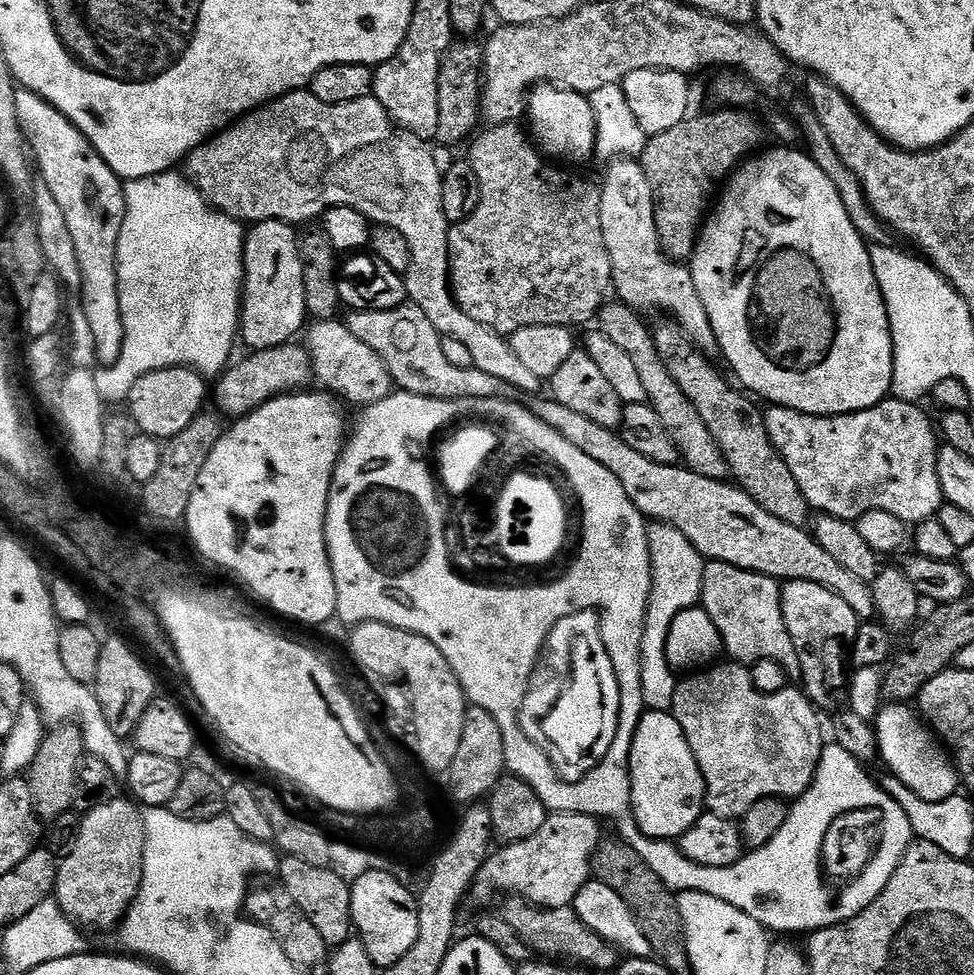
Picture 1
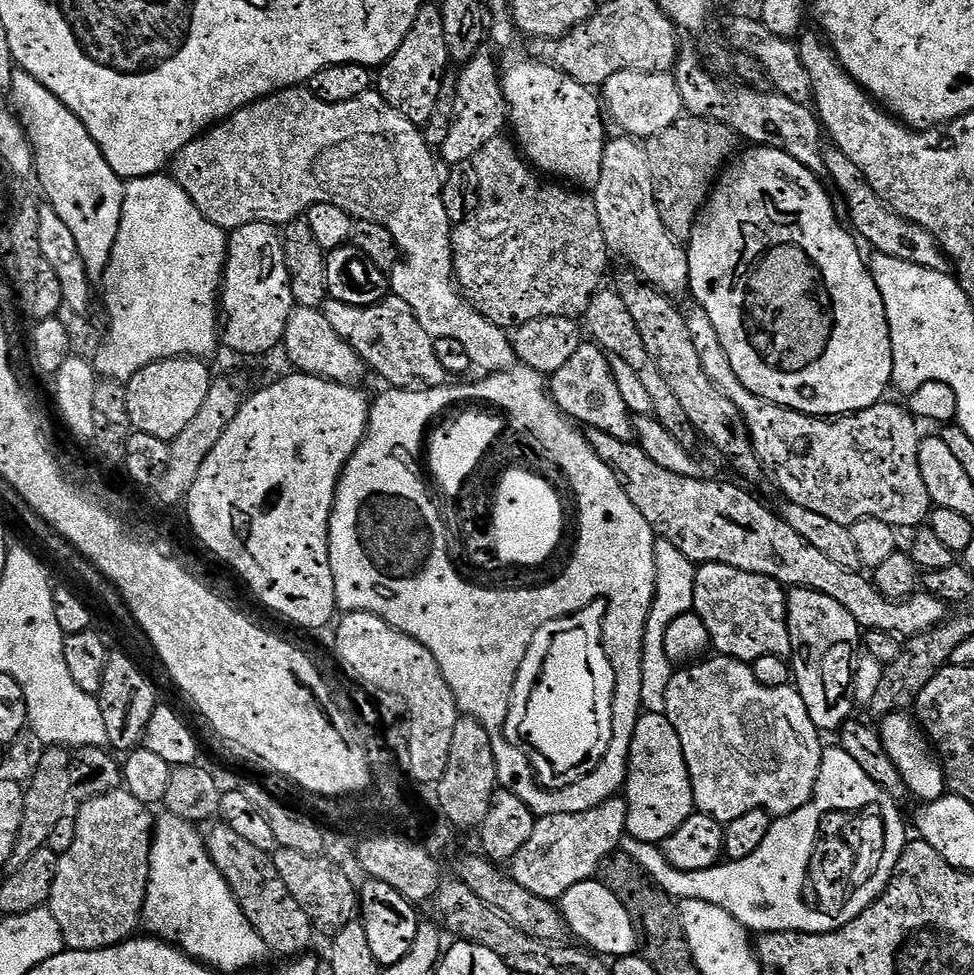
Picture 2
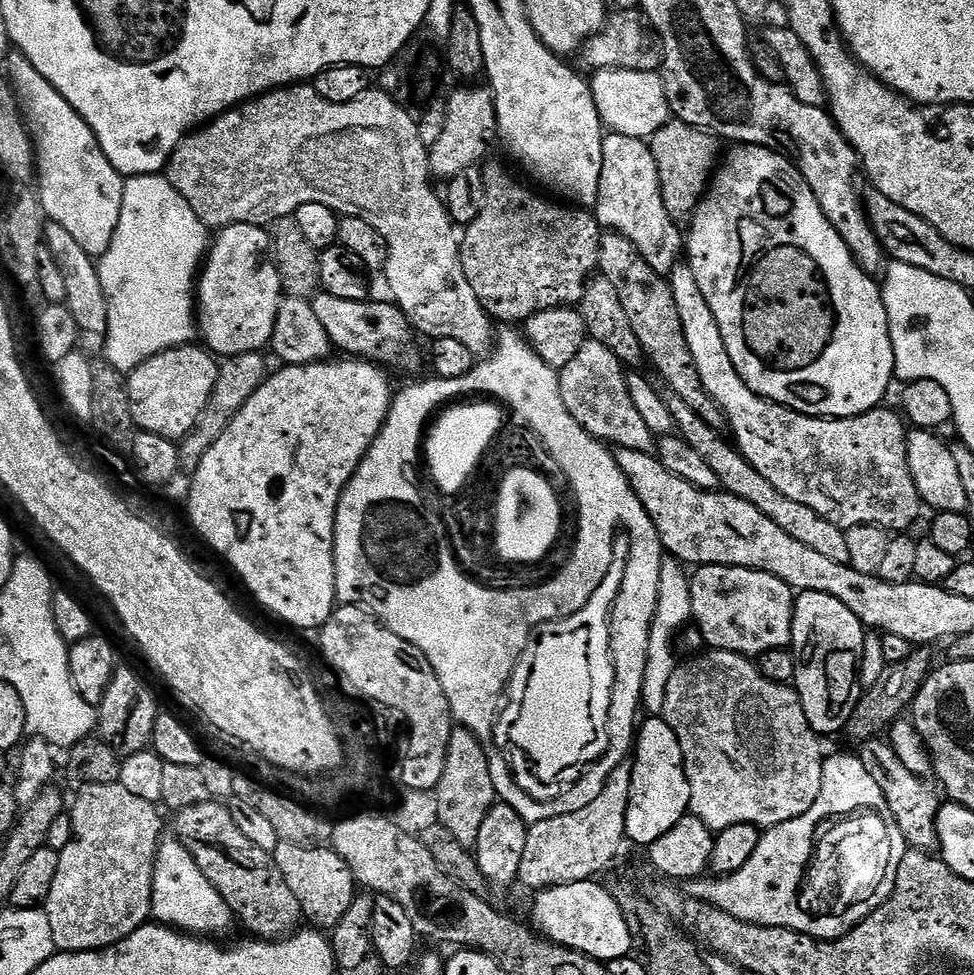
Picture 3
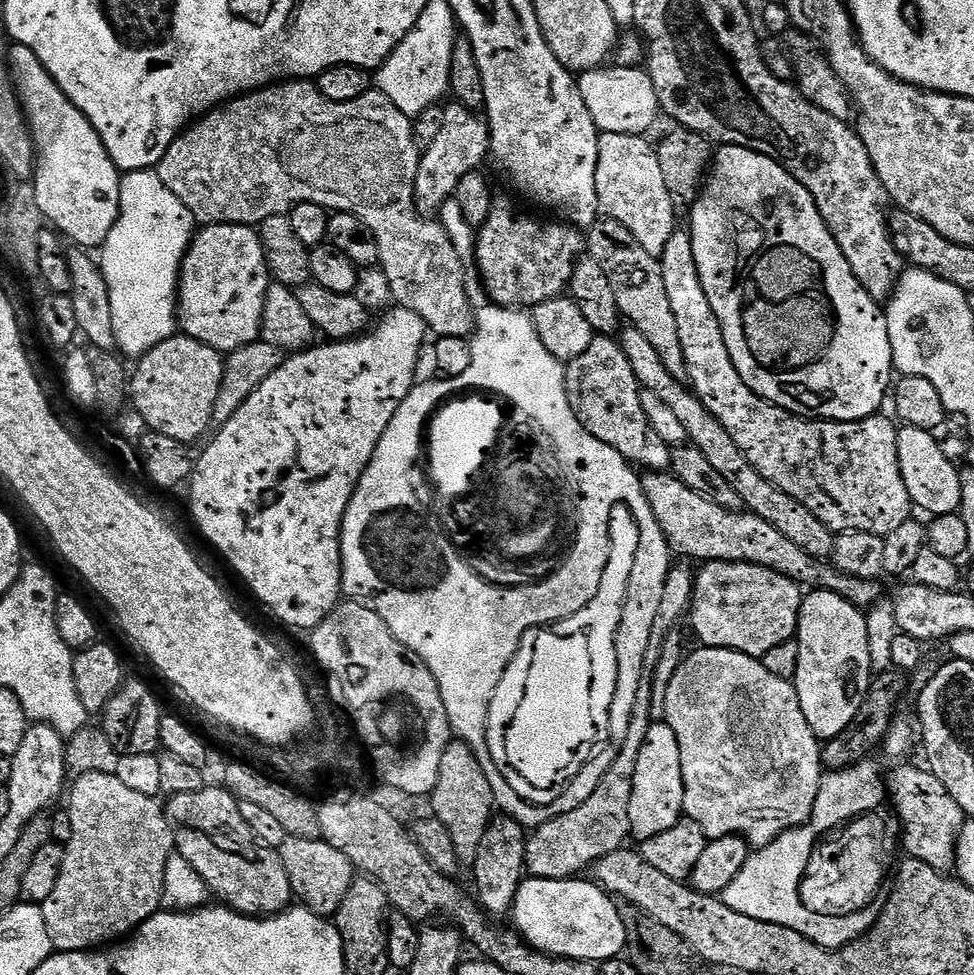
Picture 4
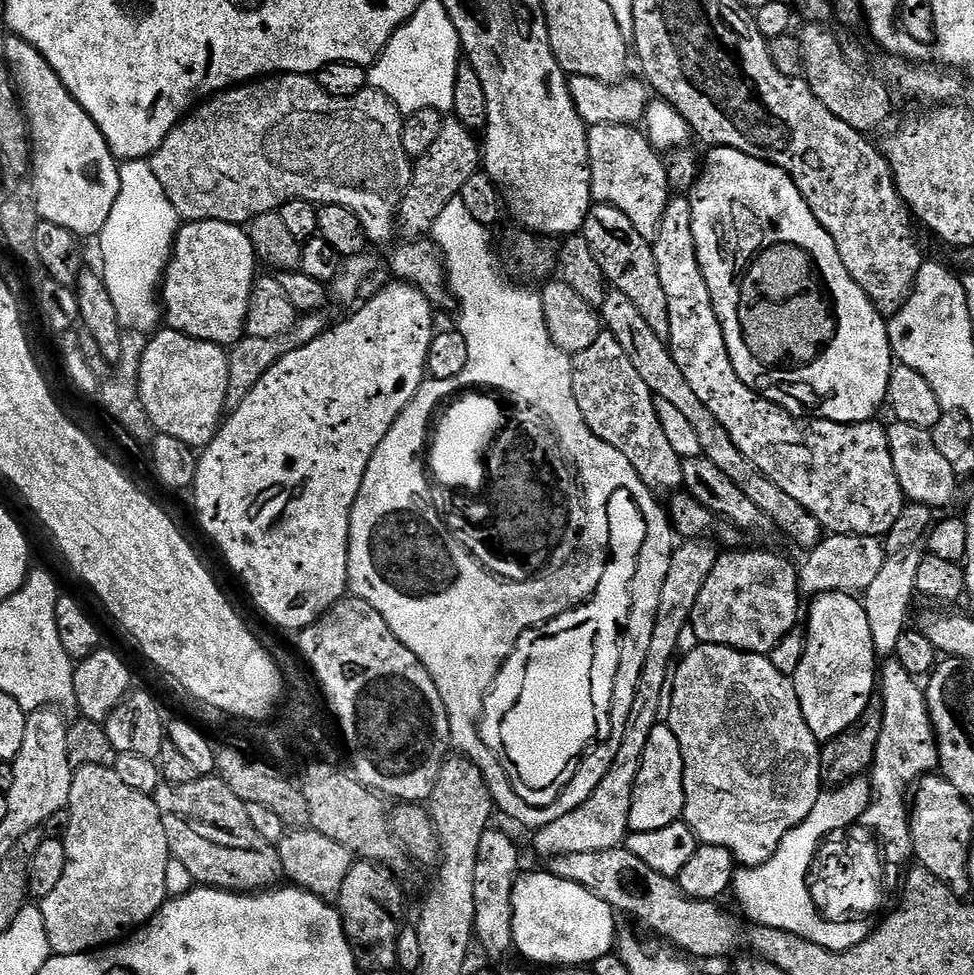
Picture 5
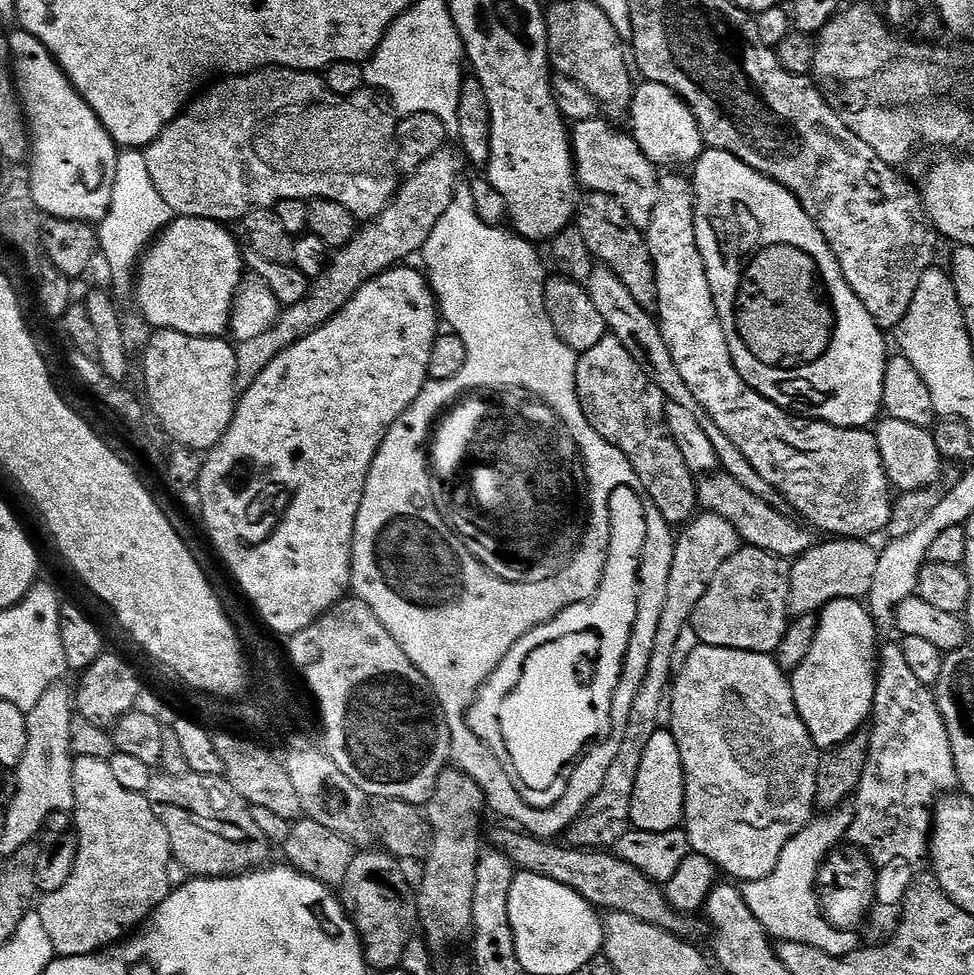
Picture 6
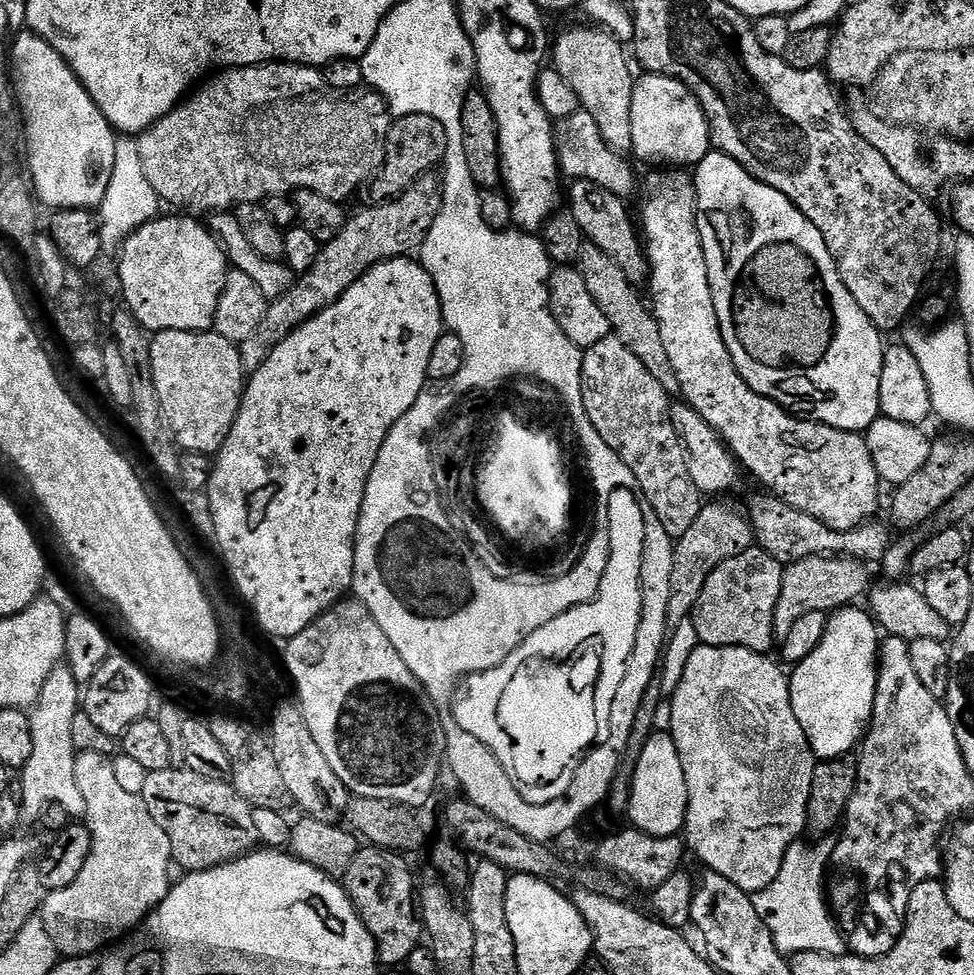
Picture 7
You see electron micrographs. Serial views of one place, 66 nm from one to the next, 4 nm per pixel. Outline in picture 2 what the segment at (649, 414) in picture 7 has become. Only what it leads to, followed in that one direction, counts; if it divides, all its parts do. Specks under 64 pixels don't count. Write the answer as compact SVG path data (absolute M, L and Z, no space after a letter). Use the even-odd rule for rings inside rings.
M581 342L574 355L557 372L550 376L550 395L569 420L585 429L597 428L614 434L614 438L632 440L634 436L634 417L628 409L618 382L614 382L612 361L595 342Z

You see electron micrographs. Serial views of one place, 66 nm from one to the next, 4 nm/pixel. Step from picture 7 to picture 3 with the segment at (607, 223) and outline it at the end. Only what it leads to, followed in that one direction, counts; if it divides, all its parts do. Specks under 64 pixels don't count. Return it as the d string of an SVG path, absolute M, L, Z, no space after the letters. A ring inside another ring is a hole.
M607 231L600 237L599 273L608 278L618 290L618 299L630 318L630 326L638 337L641 353L656 367L658 375L664 379L665 389L678 394L690 410L694 410L711 428L723 429L726 421L724 412L713 402L710 394L698 378L698 366L694 366L694 354L686 346L686 330L682 330L682 318L678 318L678 306L674 306L671 283L659 272L653 270L637 248L625 236Z

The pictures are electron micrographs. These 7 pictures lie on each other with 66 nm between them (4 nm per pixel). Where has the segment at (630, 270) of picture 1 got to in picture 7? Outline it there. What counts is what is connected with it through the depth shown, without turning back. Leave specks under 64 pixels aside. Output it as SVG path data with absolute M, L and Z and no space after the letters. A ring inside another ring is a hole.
M583 110L570 114L570 118L559 121L555 125L556 159L560 162L560 171L569 181L585 180L605 187L612 194L623 198L630 197L632 191L637 191L636 172L627 164L621 153L608 145L602 138L602 130L598 130L598 122L590 118Z

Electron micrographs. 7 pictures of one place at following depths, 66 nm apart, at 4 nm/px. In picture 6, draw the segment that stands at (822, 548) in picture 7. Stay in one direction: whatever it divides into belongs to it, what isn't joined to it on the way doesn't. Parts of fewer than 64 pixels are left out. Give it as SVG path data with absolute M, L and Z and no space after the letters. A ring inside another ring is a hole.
M723 470L703 473L697 479L696 502L703 511L718 514L718 518L726 518L726 522L730 522L738 530L745 545L758 547L759 550L768 551L780 559L791 562L796 557L806 554L806 550L810 550L818 543L817 533L811 527L805 526L787 511L762 502L762 498L750 494L750 490L734 482L734 478L730 478L730 474Z

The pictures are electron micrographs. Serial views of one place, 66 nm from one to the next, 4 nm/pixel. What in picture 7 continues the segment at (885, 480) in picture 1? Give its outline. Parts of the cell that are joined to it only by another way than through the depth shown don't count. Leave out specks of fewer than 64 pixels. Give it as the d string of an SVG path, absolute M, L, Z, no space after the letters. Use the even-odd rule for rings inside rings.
M680 166L665 167L665 172L652 172L648 176L648 181L643 181L642 192L644 188L644 228L642 226L642 240L646 245L646 255L648 266L650 269L650 285L652 284L652 300L650 296L650 307L653 316L660 324L662 330L662 343L666 345L666 355L670 358L670 366L674 370L674 374L680 383L679 395L683 397L686 403L694 410L698 410L698 414L702 414L702 418L706 418L706 422L710 422L710 426L723 438L727 444L729 452L736 457L737 461L753 476L756 480L761 480L765 484L767 491L771 495L779 496L785 500L790 506L794 506L798 510L802 510L806 514L810 514L814 518L818 518L818 522L822 522L826 526L830 526L833 532L849 532L851 528L856 528L860 524L865 523L876 512L876 507L880 504L880 488L882 489L882 481L878 470L874 466L874 460L870 458L870 450L868 449L865 437L859 432L843 432L837 428L831 428L825 424L817 424L815 420L801 418L776 404L770 398L759 396L758 393L749 386L739 374L736 373L734 362L730 358L730 350L726 350L726 342L722 338L722 330L718 326L718 314L714 310L714 298L710 294L710 278L706 270L706 254L702 250L702 238L698 234L698 226L696 225L696 181L691 171L685 170Z

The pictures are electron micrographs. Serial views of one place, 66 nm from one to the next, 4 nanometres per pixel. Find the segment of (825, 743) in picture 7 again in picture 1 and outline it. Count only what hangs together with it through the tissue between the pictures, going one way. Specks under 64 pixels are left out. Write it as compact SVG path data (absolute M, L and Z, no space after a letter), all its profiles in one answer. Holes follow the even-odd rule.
M789 580L781 587L781 610L801 662L803 691L817 709L839 709L846 700L844 660L846 664L862 623L860 617L826 586L801 580Z

